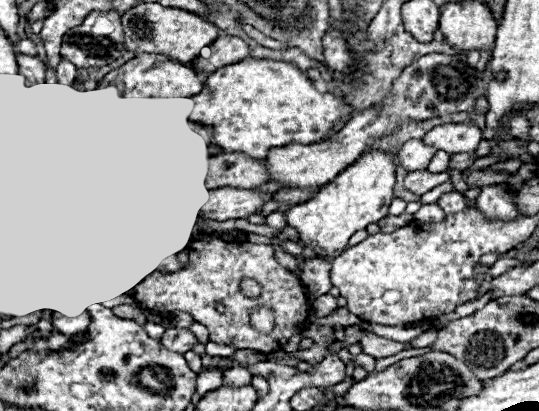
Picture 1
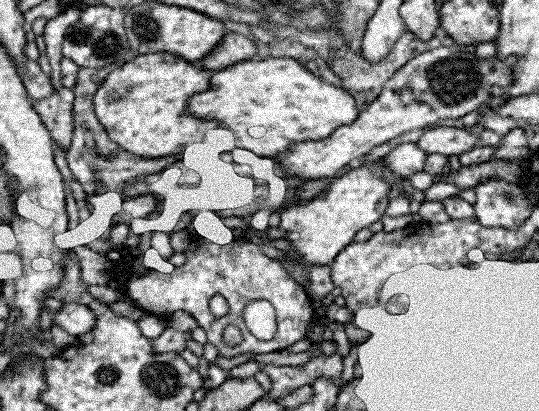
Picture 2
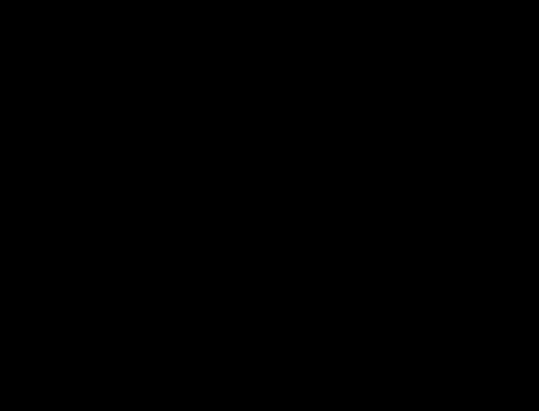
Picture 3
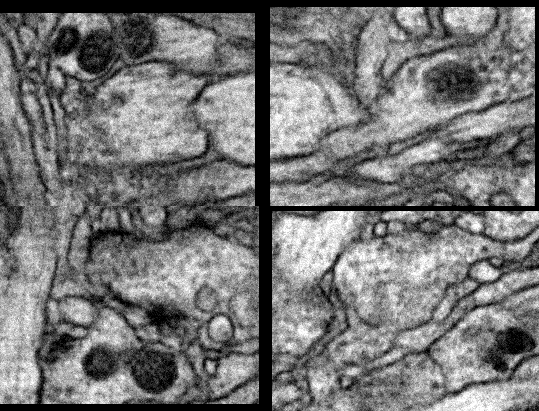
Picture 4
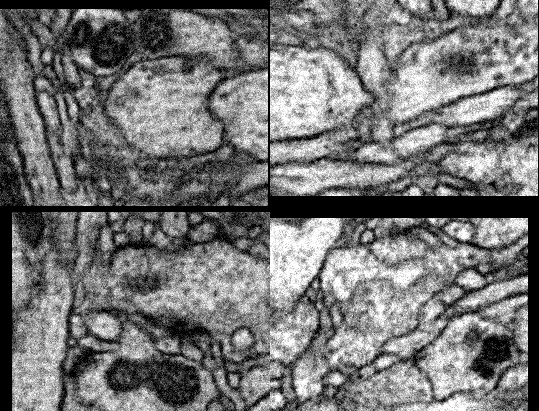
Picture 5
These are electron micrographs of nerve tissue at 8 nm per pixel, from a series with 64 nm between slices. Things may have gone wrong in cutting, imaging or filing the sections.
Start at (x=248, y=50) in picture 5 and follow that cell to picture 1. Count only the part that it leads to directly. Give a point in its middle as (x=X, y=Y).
(x=226, y=50)

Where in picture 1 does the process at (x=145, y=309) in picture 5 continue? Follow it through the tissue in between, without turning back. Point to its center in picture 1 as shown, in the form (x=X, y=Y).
(x=215, y=268)

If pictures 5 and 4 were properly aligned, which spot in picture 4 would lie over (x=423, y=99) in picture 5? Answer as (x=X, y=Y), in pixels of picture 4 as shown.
(x=419, y=116)

